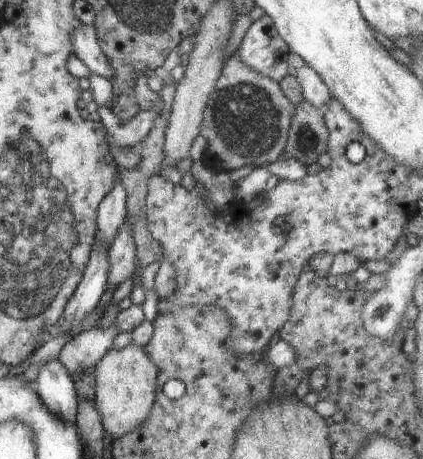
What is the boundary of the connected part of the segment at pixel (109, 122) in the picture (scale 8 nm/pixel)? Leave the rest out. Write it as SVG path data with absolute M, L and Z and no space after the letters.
M97 105L97 112L101 117L100 123L105 129L106 137L117 147L134 147L141 144L153 129L155 119L159 117L156 111L147 109L140 111L131 121L123 123L109 107Z

